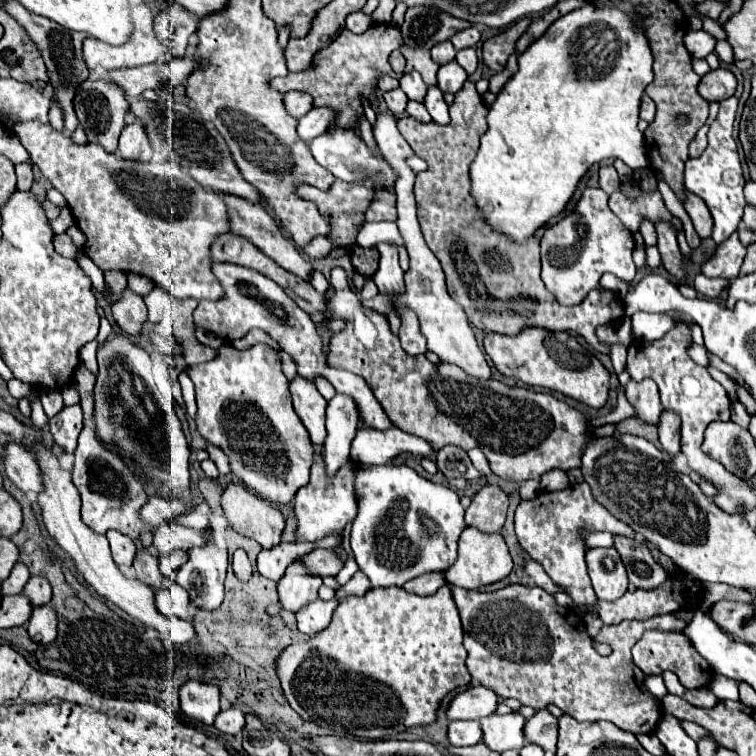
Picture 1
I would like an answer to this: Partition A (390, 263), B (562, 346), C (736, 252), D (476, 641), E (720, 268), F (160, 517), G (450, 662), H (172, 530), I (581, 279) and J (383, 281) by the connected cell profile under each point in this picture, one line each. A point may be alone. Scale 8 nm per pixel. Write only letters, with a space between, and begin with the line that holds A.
A J
B
C E
D
F
G
H
I

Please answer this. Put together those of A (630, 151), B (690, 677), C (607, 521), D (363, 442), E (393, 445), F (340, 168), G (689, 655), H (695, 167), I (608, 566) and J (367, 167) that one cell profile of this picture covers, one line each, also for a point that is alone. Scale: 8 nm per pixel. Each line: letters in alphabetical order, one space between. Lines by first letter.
A
B G
C
D E
F J
H
I

